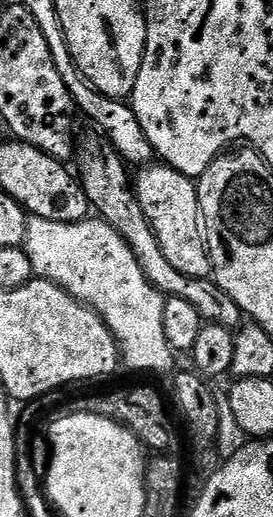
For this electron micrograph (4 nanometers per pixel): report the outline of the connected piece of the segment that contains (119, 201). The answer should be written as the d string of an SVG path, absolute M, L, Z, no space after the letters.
M88 128L85 134L83 131L77 137L74 151L75 162L77 168L80 169L80 186L84 189L85 196L88 197L87 205L89 207L92 205L97 210L93 211L99 215L102 221L110 224L110 228L114 228L114 232L118 232L118 236L122 236L122 240L126 240L126 244L134 252L146 280L150 280L154 289L159 290L165 296L190 300L190 304L194 304L194 308L198 308L200 317L205 323L229 328L241 325L242 315L238 304L234 304L234 300L230 300L230 296L226 296L226 292L222 292L222 288L216 285L215 281L186 276L182 272L178 272L178 268L174 268L174 264L170 264L170 260L166 260L156 239L154 228L150 224L150 220L146 220L146 212L142 212L142 204L138 204L136 199L134 182L130 174L128 178L129 164L100 130Z

